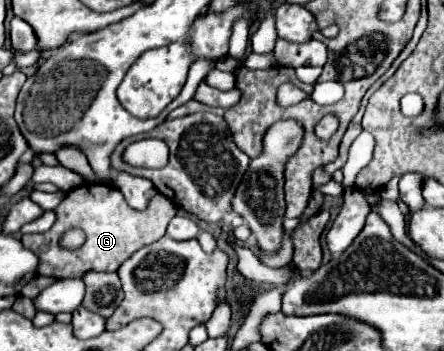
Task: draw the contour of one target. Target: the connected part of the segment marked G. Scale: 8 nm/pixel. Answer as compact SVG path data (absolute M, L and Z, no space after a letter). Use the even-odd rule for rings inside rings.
M84 183L72 189L56 207L58 219L52 225L52 229L38 235L22 235L22 245L40 257L40 275L66 279L82 277L88 271L118 271L122 261L128 259L134 251L138 251L142 245L150 245L152 241L164 237L166 227L176 213L176 205L160 193L152 197L150 205L144 211L138 211L124 201L122 193L116 187L106 183ZM72 227L80 227L86 231L86 243L80 249L68 251L62 249L58 241L62 233Z

